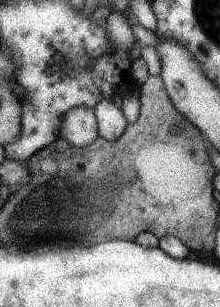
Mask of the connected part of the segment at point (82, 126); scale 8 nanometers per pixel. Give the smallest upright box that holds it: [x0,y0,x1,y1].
[58,106,99,147]

